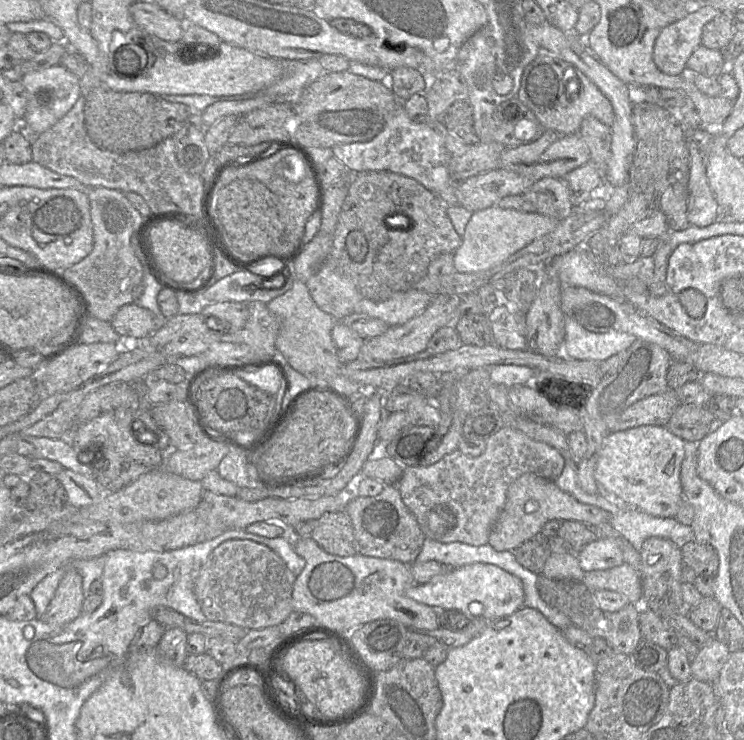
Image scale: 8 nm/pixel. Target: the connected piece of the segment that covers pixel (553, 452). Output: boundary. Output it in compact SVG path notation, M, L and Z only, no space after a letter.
M503 426L485 441L485 450L477 457L467 456L456 449L433 465L405 467L396 486L404 504L415 516L425 538L440 543L460 542L472 546L488 544L493 525L505 505L509 486L525 473L533 473L555 482L566 464L562 454L555 448L544 442L533 440L508 426Z

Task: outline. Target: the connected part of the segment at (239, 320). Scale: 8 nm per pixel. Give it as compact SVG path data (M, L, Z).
M217 302L203 308L200 313L208 328L222 334L233 334L241 330L248 318L248 302Z

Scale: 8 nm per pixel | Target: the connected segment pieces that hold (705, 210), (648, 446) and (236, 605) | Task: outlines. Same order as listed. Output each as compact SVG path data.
M687 140L690 154L687 218L690 225L706 227L720 218L720 208L707 179L704 154L695 141Z
M642 425L609 433L602 442L594 479L614 500L657 517L675 517L683 501L680 481L685 441L666 426Z
M228 540L207 558L195 580L194 593L208 621L258 630L280 625L294 611L292 594L296 578L284 560L269 547L251 540Z

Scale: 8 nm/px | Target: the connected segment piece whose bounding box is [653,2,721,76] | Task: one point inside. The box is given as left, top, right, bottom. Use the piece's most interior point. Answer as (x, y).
(676, 42)

